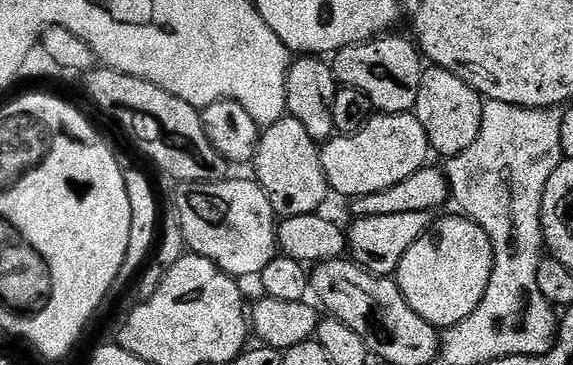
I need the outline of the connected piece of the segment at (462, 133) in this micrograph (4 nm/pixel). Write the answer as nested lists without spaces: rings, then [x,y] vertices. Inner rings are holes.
[[[439,68],[425,69],[418,100],[414,111],[417,120],[428,137],[428,145],[433,151],[447,160],[466,152],[474,140],[478,140],[478,128],[482,128],[482,108],[485,99],[470,84],[466,84],[454,72],[446,72]]]

